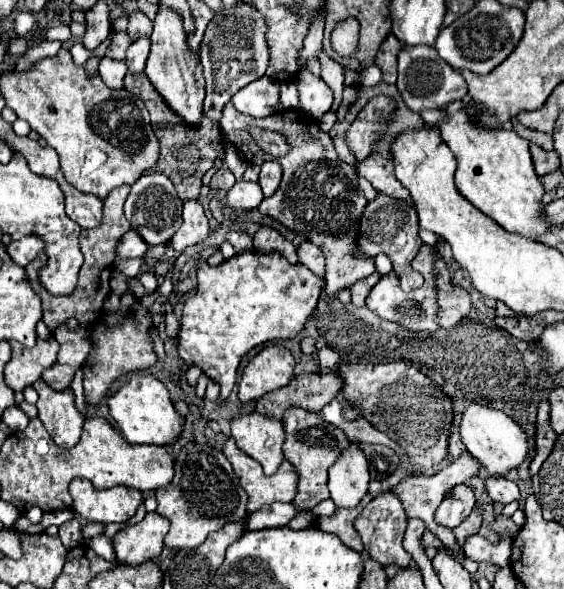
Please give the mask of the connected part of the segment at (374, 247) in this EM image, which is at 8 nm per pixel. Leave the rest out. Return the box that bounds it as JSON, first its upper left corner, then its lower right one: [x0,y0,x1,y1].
[358,196,424,292]

